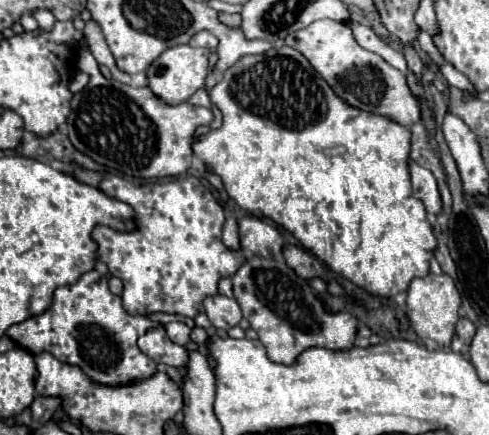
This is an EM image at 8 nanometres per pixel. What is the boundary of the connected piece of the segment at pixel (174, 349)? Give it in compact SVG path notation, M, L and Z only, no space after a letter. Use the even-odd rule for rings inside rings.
M163 326L153 328L147 334L143 334L139 338L139 348L157 364L167 364L167 366L177 366L177 368L187 366L189 350L185 346L171 342Z

